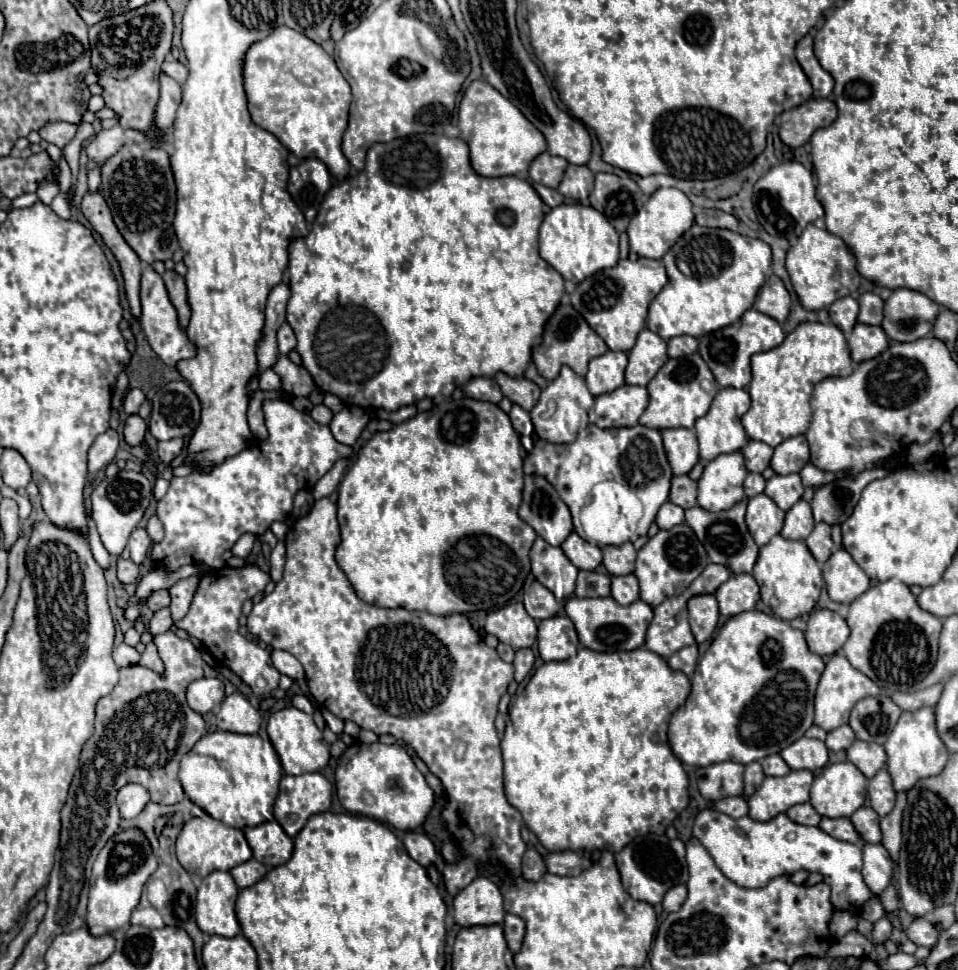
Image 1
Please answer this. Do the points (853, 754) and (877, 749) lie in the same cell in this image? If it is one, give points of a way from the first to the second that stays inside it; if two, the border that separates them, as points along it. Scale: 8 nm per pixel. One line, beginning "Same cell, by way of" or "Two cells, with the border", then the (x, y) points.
Same cell, by way of (865, 755)

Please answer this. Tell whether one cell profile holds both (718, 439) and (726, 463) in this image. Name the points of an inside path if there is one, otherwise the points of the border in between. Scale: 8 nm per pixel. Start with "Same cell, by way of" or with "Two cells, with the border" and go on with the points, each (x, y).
Two cells, with the border (705, 462), (710, 462), (711, 460), (714, 460), (717, 456), (720, 456), (721, 454), (732, 454), (733, 452), (741, 451)

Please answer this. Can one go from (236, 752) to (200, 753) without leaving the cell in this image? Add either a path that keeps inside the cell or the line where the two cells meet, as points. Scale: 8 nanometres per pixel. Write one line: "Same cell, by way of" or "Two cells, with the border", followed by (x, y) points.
Same cell, by way of (226, 743), (220, 750)

